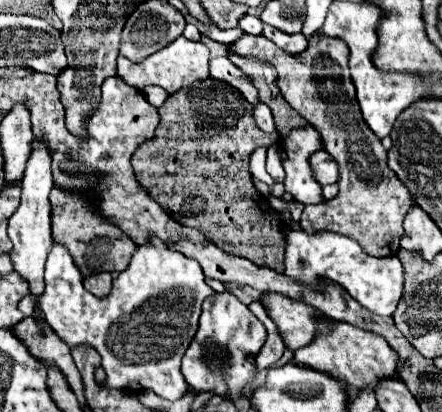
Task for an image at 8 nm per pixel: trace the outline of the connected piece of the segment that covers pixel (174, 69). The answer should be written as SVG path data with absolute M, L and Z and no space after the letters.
M180 35L176 41L172 41L162 51L152 53L140 63L134 63L126 59L124 55L118 55L118 77L122 77L132 87L144 87L144 85L160 85L166 91L174 93L182 89L184 85L192 85L194 81L204 81L208 77L208 47L202 41L192 41Z

